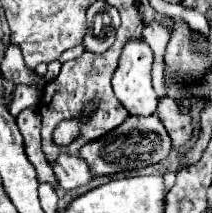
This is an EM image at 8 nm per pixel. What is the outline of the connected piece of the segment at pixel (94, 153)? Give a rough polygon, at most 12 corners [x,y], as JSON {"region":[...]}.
{"region":[[156,115],[84,145],[92,175],[156,165],[172,151]]}

